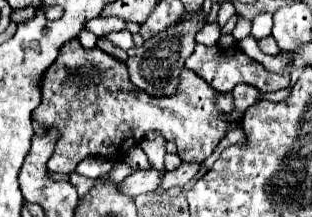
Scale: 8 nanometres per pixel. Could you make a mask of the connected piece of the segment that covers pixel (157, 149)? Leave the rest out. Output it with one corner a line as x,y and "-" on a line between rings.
157,131
147,133
147,135
143,137
143,141
141,141
141,147
143,147
143,151
147,153
147,157
149,157
149,161
151,161
151,167
157,167
159,171
165,171
165,167
163,167
165,143
167,143
165,137
163,137
161,133
157,133

